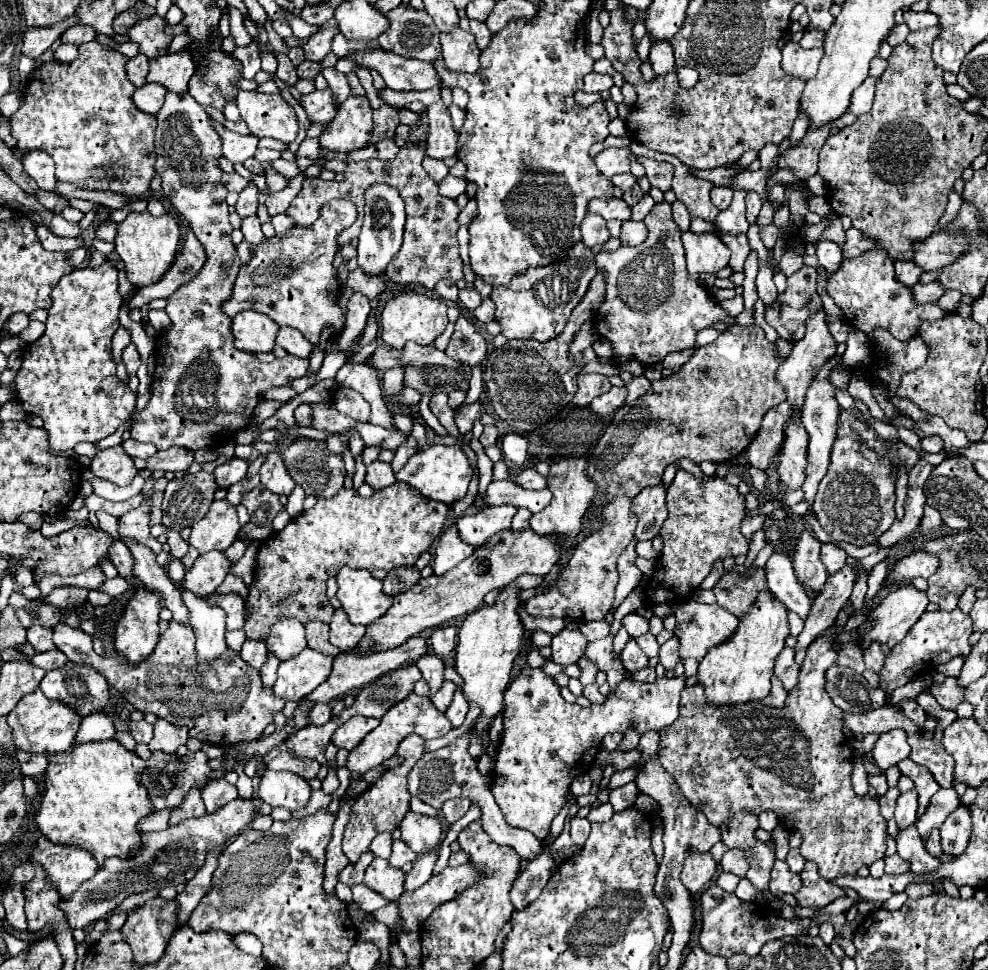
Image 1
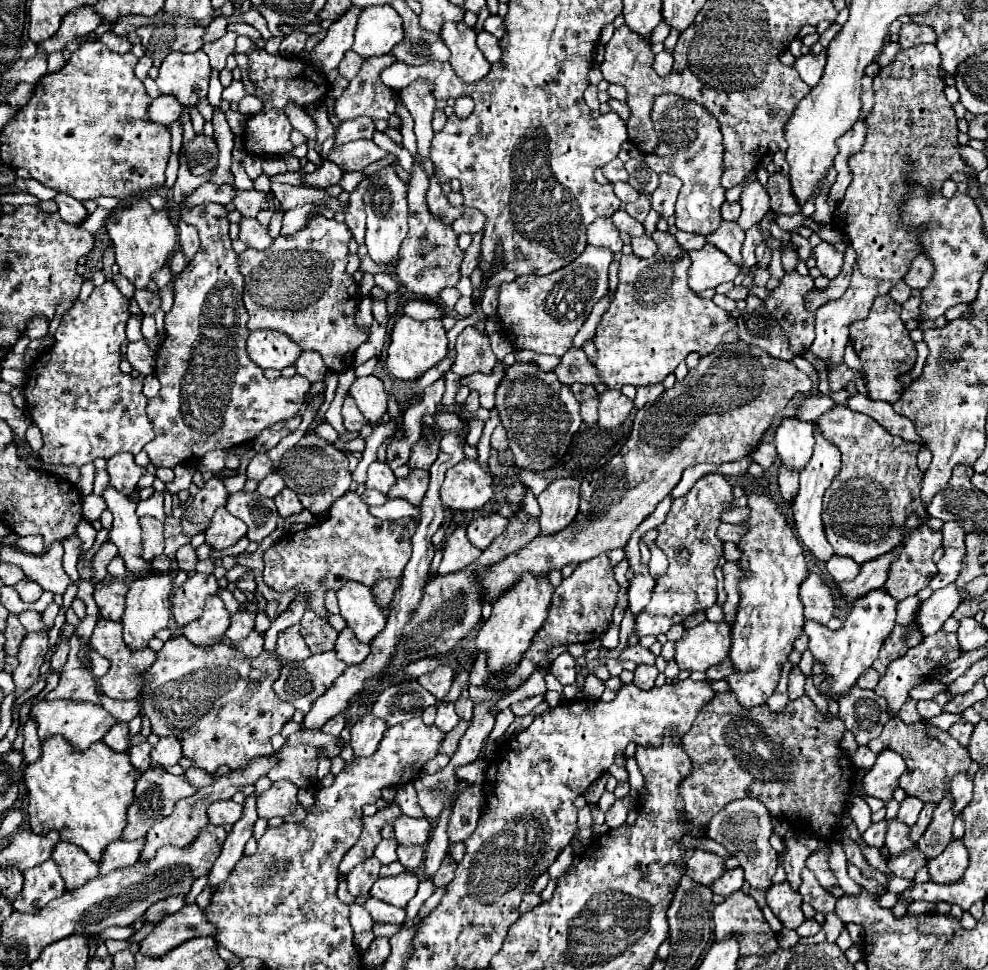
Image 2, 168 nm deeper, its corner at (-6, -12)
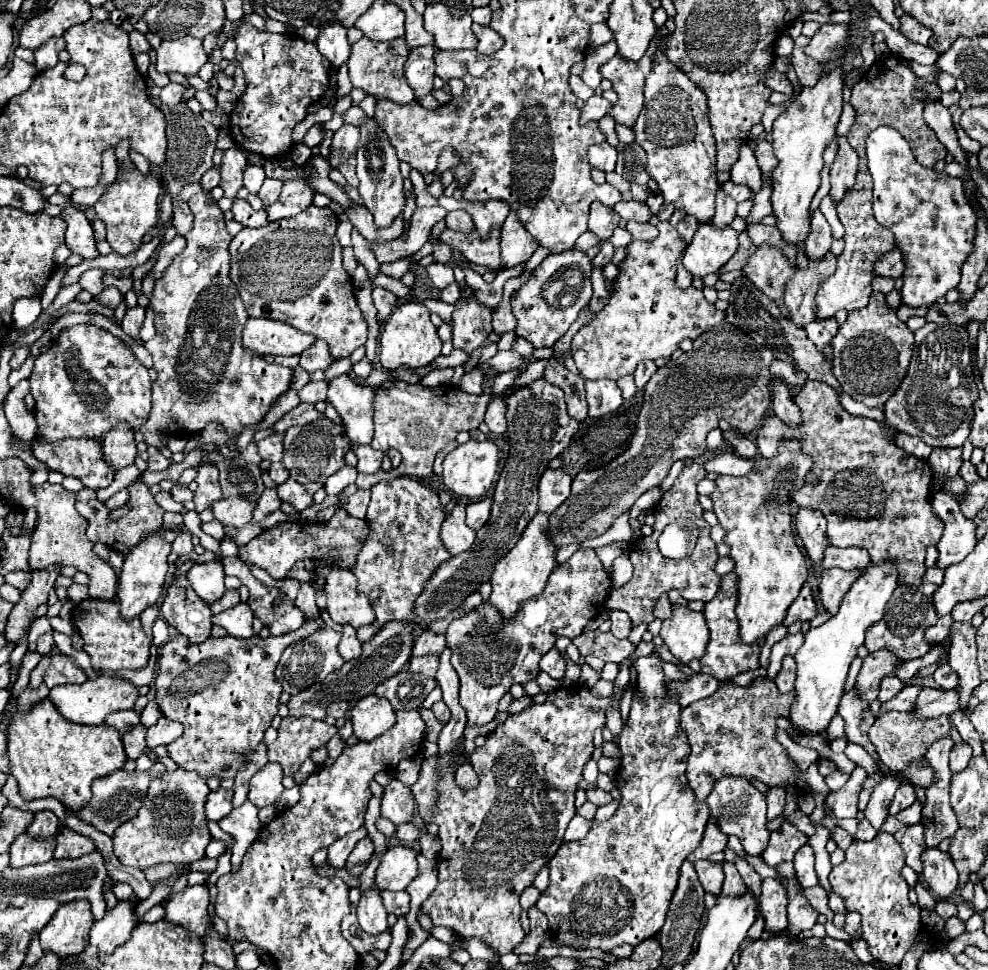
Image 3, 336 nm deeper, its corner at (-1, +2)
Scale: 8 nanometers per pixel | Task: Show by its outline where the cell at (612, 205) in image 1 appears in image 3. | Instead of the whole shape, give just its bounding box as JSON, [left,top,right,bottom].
[613,199,651,223]

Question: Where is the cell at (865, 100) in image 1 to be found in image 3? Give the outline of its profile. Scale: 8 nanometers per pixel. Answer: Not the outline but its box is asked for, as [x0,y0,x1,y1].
[831,135,859,201]

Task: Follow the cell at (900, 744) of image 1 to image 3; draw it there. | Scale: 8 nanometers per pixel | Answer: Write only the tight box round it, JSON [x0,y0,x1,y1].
[825,767,867,817]

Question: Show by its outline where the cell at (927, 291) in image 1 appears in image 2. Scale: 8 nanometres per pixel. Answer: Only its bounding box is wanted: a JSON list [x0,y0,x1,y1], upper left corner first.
[900,297,920,321]

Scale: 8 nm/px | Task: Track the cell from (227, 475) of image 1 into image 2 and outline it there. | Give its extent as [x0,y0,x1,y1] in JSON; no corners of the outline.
[246,453,276,481]

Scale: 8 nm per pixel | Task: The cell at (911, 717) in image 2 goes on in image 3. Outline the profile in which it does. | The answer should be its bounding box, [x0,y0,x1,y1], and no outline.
[879,677,903,701]

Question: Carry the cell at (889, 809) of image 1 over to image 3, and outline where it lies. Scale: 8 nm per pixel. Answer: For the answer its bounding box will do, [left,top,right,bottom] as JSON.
[855,819,877,841]

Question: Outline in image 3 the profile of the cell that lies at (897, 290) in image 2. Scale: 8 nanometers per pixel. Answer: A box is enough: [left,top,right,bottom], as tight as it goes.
[873,277,895,293]

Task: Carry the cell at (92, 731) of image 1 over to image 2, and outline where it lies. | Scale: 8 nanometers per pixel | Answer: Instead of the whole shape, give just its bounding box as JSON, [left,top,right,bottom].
[102,723,130,751]

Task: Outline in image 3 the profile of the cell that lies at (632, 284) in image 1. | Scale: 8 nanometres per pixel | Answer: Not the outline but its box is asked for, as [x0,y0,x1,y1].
[571,223,725,381]

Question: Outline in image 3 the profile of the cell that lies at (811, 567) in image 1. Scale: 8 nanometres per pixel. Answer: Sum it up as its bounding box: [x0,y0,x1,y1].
[785,583,817,625]

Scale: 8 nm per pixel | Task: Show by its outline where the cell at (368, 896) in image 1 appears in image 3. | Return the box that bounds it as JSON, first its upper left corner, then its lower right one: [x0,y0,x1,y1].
[381,891,409,915]

